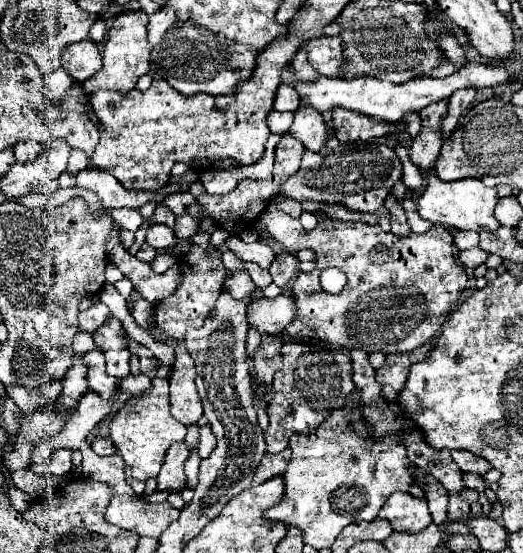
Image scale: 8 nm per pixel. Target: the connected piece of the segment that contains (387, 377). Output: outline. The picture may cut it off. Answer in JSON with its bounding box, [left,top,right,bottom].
[376,342,434,402]

